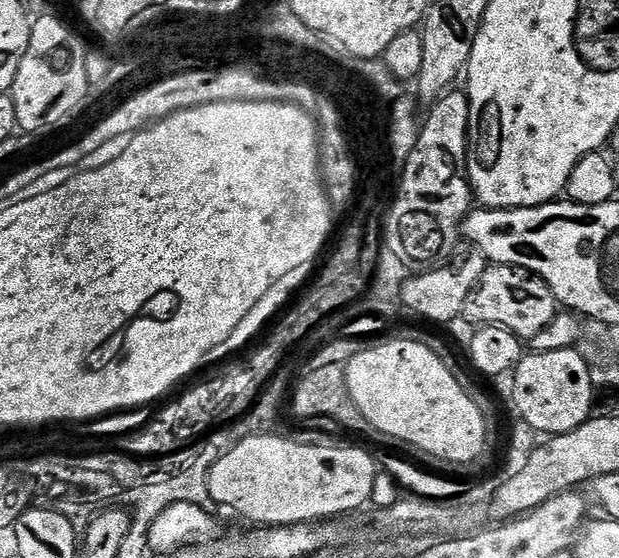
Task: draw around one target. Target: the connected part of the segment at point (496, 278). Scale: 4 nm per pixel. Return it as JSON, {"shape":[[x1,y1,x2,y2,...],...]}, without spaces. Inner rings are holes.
{"shape":[[488,264,487,270,465,299,462,316,468,317,472,326,496,325,521,339,530,339,553,323,556,312,557,302,553,291,540,277,516,265]]}

